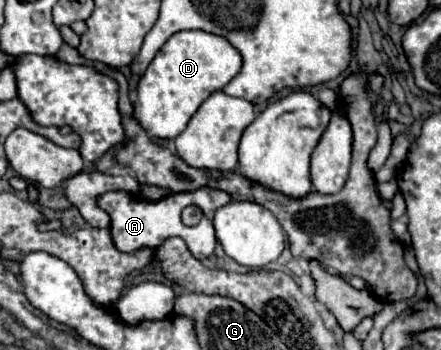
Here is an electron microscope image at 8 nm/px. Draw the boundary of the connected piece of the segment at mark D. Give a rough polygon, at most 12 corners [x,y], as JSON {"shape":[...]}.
{"shape":[[178,31],[138,83],[134,117],[176,139],[242,57],[220,35]]}

